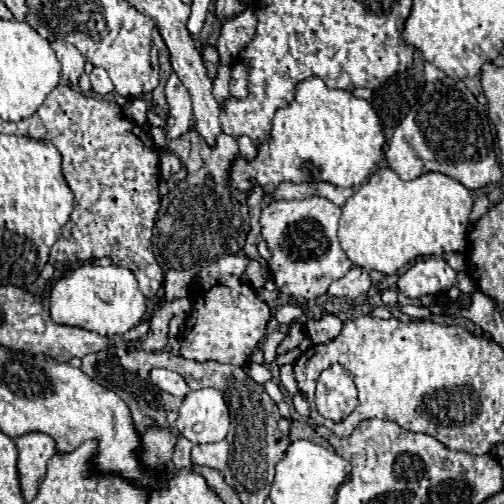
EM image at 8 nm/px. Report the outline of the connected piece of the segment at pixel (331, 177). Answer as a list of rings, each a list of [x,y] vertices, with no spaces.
[[[310,77],[296,85],[294,101],[282,109],[276,111],[272,119],[270,139],[256,147],[258,155],[254,159],[246,159],[238,155],[230,169],[228,169],[228,185],[250,195],[254,185],[260,185],[264,195],[270,197],[280,183],[312,183],[312,181],[328,181],[338,187],[360,187],[368,175],[374,163],[382,157],[384,147],[384,131],[380,125],[378,115],[374,113],[372,105],[364,99],[354,97],[350,91],[342,89],[330,89],[324,85],[320,77]]]

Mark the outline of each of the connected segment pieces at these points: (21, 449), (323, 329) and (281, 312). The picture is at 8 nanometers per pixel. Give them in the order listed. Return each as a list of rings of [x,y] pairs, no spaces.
[[[26,433],[16,437],[18,447],[18,477],[24,499],[30,503],[36,497],[36,487],[44,479],[46,461],[56,453],[56,443],[46,433]]]
[[[324,313],[318,321],[312,319],[306,323],[306,335],[314,345],[332,341],[336,335],[340,335],[340,331],[342,331],[342,321],[332,313]]]
[[[287,304],[278,308],[274,317],[280,324],[290,325],[292,322],[296,321],[302,313],[301,308],[292,304]]]

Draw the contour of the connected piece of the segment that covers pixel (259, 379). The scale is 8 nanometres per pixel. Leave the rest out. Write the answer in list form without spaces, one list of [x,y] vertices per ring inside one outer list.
[[[250,363],[248,365],[248,375],[256,381],[256,383],[266,383],[270,379],[270,371],[264,367],[264,365],[256,365],[256,363]]]

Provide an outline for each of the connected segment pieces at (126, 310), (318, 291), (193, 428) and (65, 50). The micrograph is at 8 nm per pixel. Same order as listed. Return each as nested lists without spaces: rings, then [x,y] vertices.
[[[84,263],[72,275],[54,283],[50,293],[49,313],[54,323],[74,325],[104,337],[114,337],[124,335],[128,329],[140,323],[142,315],[146,313],[146,299],[132,271],[116,265],[100,267],[94,263]]]
[[[310,197],[302,201],[282,199],[264,207],[260,217],[262,237],[272,253],[268,269],[278,291],[296,299],[316,299],[328,291],[332,281],[346,275],[352,261],[346,257],[336,237],[340,213],[342,209],[324,197]]]
[[[190,391],[180,407],[176,429],[194,445],[222,441],[230,427],[228,405],[220,391]]]
[[[54,41],[52,49],[56,51],[58,61],[62,63],[62,77],[68,79],[72,87],[78,87],[78,79],[84,73],[84,57],[76,47],[64,41]]]

